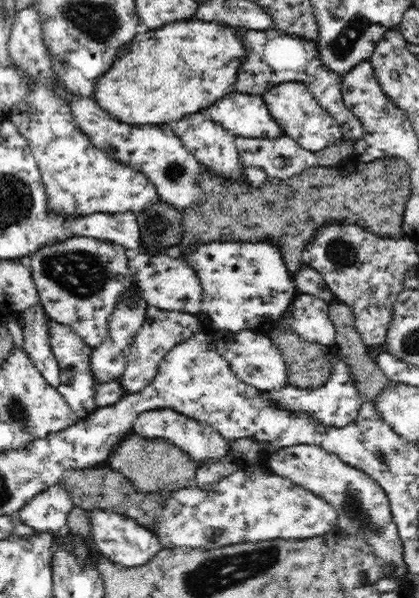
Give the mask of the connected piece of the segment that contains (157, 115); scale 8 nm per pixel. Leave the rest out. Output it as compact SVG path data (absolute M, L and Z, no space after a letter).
M192 18L186 21L174 21L154 32L142 29L119 51L112 66L95 83L95 104L106 112L107 116L127 125L171 125L185 116L204 110L214 102L235 92L238 68L243 59L243 44L234 30L237 27L218 25L214 21L206 22Z

